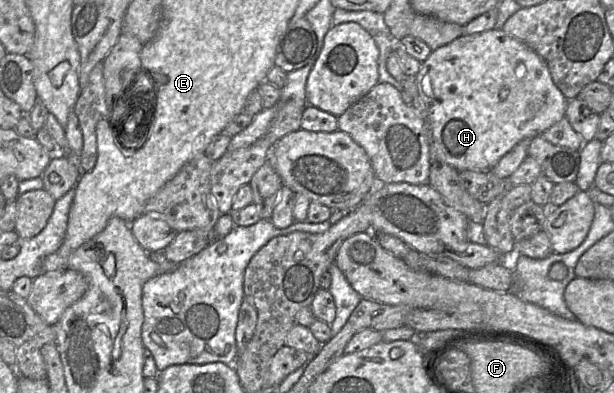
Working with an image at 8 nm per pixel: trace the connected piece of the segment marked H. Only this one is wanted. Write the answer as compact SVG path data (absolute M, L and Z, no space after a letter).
M503 29L463 35L431 52L415 75L431 132L447 164L458 171L489 171L523 139L542 134L565 117L568 100L554 84L546 62Z

